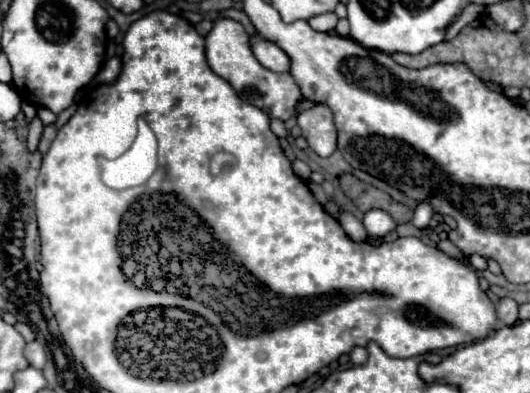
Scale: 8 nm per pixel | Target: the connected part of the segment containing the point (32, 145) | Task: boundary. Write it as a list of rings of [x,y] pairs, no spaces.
[[[36,115],[36,117],[32,119],[32,123],[30,123],[30,135],[28,135],[28,149],[30,149],[30,151],[36,151],[38,141],[40,141],[40,137],[42,137],[42,129],[44,129],[44,125],[42,125],[40,117]]]

